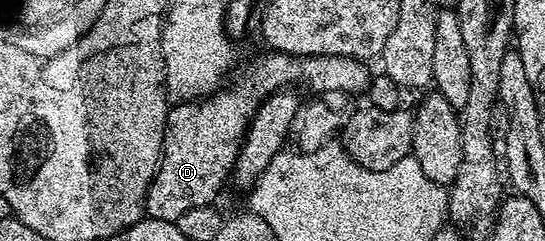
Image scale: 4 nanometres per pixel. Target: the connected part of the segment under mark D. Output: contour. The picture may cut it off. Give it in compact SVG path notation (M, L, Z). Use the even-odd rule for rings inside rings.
M266 52L266 57L257 57L249 65L249 74L241 73L233 81L230 89L218 88L204 99L194 99L177 103L170 108L165 121L165 134L162 136L161 157L157 165L157 173L146 192L144 212L149 217L160 221L177 222L179 215L191 211L191 207L212 205L218 199L225 181L230 180L237 156L241 154L241 142L253 120L253 113L269 94L286 87L296 86L296 81L305 80L313 88L314 94L319 93L351 93L368 90L371 72L364 60L356 57L289 57L286 53Z

